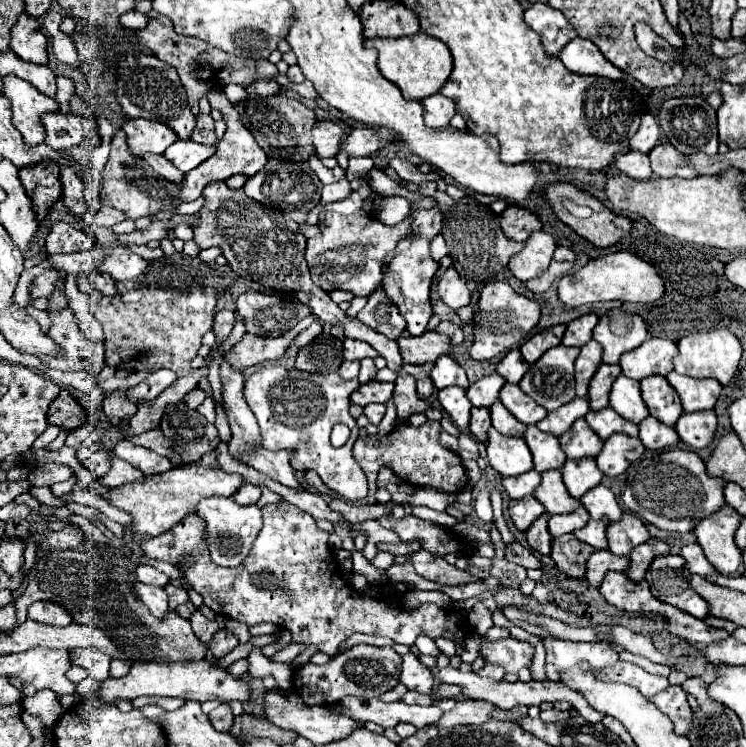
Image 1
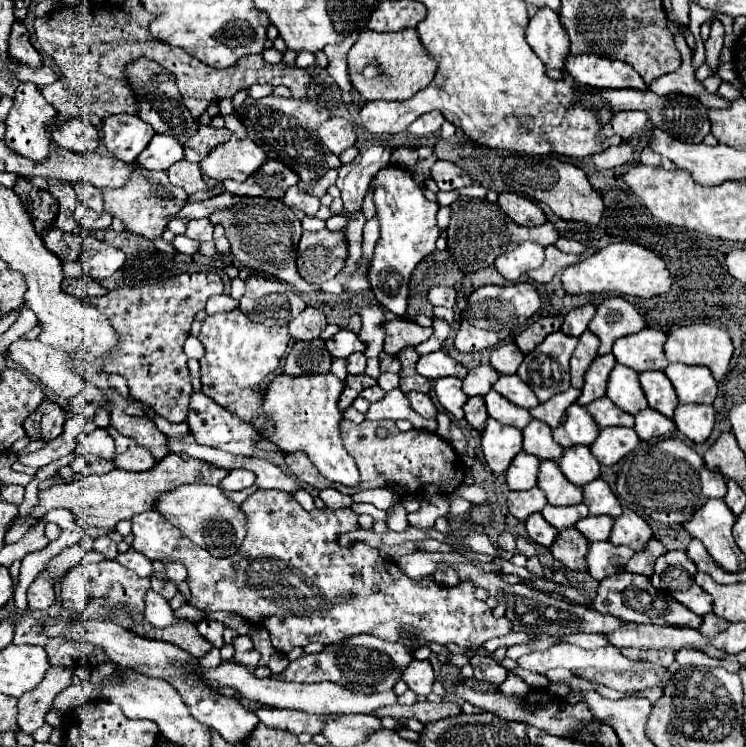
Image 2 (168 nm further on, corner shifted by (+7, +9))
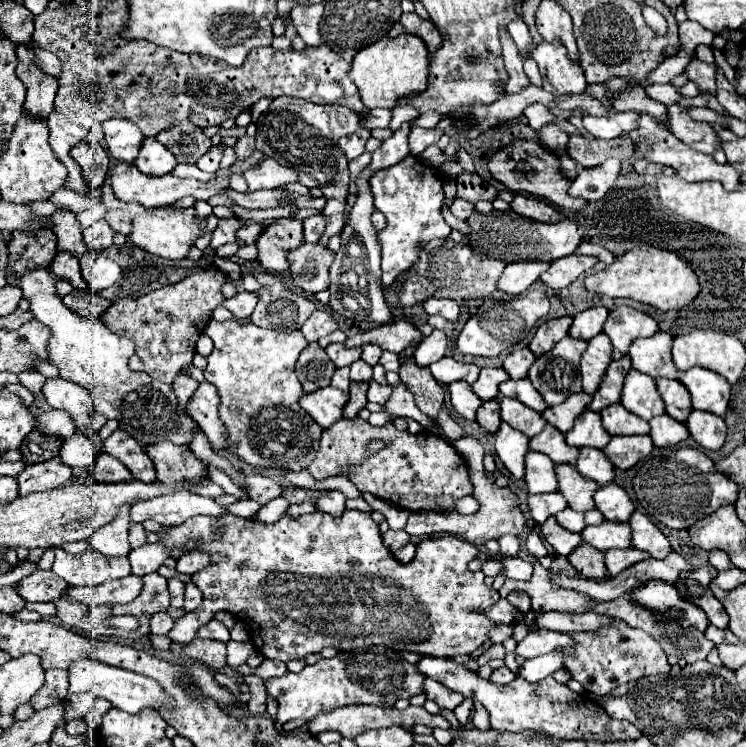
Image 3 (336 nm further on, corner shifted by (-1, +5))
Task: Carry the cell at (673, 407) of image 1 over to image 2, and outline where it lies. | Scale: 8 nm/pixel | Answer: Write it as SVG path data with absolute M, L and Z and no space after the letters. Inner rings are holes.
M642 372L640 384L648 398L650 408L658 410L666 418L672 418L674 408L678 406L678 398L674 396L674 386L666 378L666 374L664 372Z

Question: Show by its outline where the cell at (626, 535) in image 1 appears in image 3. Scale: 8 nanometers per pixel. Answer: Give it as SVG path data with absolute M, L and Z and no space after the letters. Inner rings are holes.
M634 512L628 524L632 528L632 546L636 550L648 552L652 558L658 558L658 560L666 558L672 552L668 538L644 514Z

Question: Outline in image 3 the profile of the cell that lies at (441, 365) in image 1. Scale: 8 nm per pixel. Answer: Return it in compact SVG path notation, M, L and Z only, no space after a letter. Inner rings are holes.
M444 356L440 358L438 362L430 364L428 366L432 376L440 382L440 384L450 384L450 382L456 382L456 380L466 380L468 384L474 384L476 378L478 378L478 366L474 364L464 364L464 362L456 362L454 358L450 356Z

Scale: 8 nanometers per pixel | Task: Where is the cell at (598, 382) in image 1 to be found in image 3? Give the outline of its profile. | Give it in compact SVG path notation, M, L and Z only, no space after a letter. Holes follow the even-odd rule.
M622 356L620 360L612 360L608 370L606 370L606 374L604 374L602 384L598 386L596 394L592 396L592 402L588 404L588 408L600 412L602 408L606 408L610 404L620 402L622 382L624 382L624 376L628 374L630 368L632 366L630 366L630 358L628 356Z

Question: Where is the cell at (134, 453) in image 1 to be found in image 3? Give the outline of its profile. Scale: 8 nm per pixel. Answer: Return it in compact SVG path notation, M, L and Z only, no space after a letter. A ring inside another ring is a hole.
M120 428L114 430L110 438L104 440L104 452L118 458L132 472L136 480L142 480L142 482L156 480L152 460L146 456L144 448L128 432Z

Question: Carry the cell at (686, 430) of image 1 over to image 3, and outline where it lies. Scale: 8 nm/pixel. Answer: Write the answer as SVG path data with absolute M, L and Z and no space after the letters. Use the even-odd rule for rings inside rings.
M692 410L692 414L686 420L686 428L690 436L706 450L720 450L724 444L724 438L726 438L724 418L712 412Z

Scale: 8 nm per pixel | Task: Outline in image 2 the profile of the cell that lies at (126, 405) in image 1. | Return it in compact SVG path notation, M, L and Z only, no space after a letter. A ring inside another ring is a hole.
M112 408L110 416L112 416L110 426L114 426L122 436L130 436L146 450L150 450L156 462L160 462L166 454L170 454L170 450L166 448L166 436L156 428L152 420L128 416L122 408Z

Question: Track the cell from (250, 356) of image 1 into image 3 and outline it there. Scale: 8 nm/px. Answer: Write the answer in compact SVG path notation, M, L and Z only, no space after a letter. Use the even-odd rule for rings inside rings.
M210 320L204 332L214 342L204 376L218 388L222 422L226 424L230 436L238 440L234 454L252 466L284 468L294 472L304 470L304 466L314 460L322 430L314 424L314 420L310 420L310 416L306 416L306 412L302 412L298 404L304 390L298 384L294 366L300 352L308 346L302 332L296 330L280 334L252 322L242 324L238 320Z

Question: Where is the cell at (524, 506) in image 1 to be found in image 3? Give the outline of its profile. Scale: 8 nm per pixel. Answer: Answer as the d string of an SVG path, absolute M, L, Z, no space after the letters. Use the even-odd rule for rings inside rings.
M550 492L550 494L534 494L528 496L528 510L530 516L538 522L544 524L548 516L554 516L556 512L564 510L568 504L560 492Z

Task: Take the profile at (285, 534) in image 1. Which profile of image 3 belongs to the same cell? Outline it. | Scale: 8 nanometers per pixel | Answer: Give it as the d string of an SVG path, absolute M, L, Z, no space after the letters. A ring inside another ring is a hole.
M344 510L338 518L326 512L302 514L298 518L282 514L282 518L274 524L234 514L218 518L194 516L186 520L186 524L162 528L158 532L158 544L162 544L174 560L188 554L184 548L188 540L196 542L194 550L210 554L210 564L192 574L192 582L204 596L200 608L188 612L184 618L178 618L174 628L168 632L170 640L180 644L188 644L200 626L210 622L218 612L230 612L238 620L244 620L254 632L256 646L262 646L256 650L266 658L282 662L302 660L306 654L320 652L324 646L354 650L368 644L382 644L394 648L396 652L454 658L478 650L484 642L488 642L488 632L496 628L496 622L480 610L494 606L500 596L494 588L486 588L486 576L482 572L470 572L466 568L480 550L456 536L424 540L418 544L414 560L410 564L400 564L382 544L378 524L368 514L354 510Z

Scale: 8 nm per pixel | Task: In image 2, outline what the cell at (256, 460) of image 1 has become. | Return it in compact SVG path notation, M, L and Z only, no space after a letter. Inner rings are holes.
M196 390L192 392L186 422L190 426L190 434L194 434L196 442L202 446L210 446L210 448L218 448L218 450L224 450L230 454L242 454L242 456L252 456L256 452L254 442L252 442L252 436L256 434L254 426L238 420L238 416L234 416L226 408L218 406L204 392L196 392Z

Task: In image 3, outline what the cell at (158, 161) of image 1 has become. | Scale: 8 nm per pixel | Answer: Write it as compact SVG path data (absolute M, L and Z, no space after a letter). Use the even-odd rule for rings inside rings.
M222 190L222 196L228 196L234 204L242 208L276 208L280 200L286 200L286 190L260 190L260 192L236 192Z

